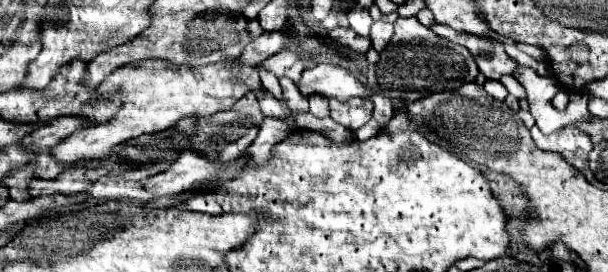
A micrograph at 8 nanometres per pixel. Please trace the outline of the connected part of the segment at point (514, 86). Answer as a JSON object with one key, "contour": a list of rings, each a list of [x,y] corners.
{"contour":[[[504,75],[500,78],[500,82],[506,87],[509,94],[514,95],[517,99],[526,98],[522,85],[513,76]]]}

